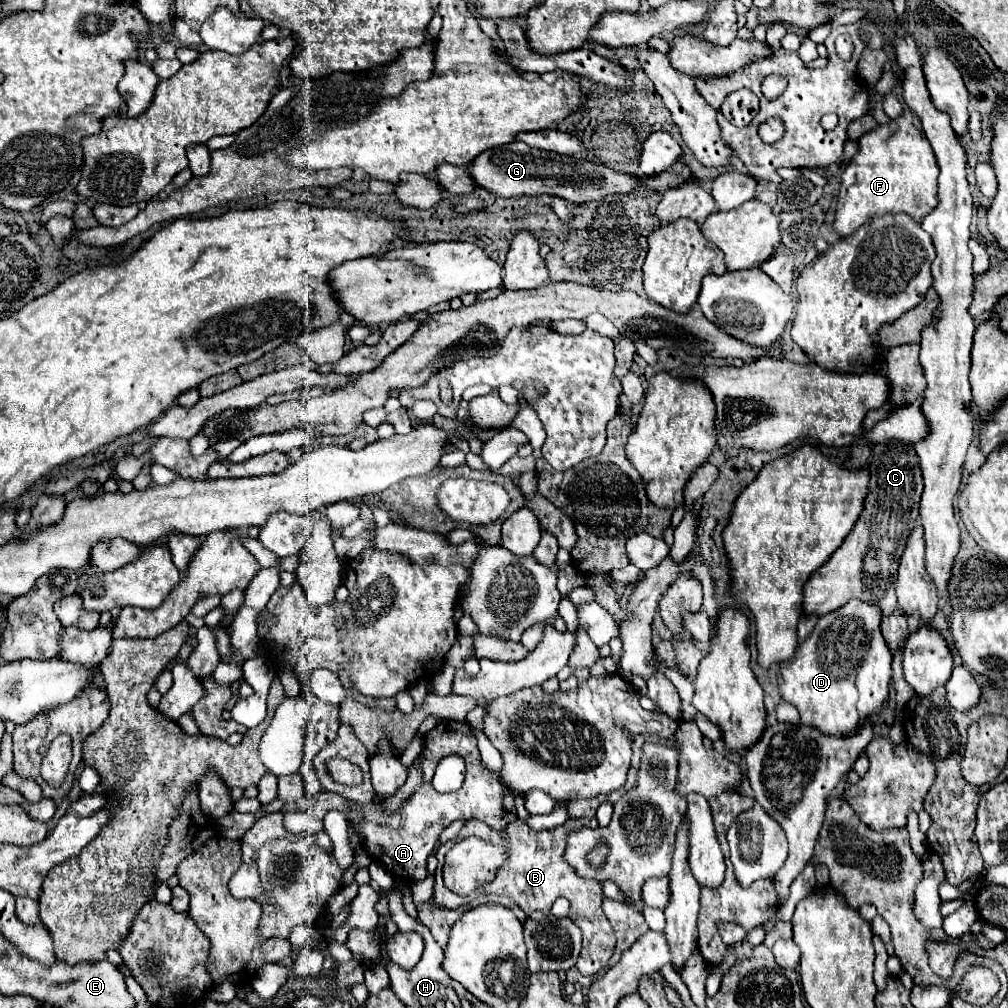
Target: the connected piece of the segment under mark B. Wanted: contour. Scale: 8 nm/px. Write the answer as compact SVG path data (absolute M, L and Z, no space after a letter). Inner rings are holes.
M471 819L453 841L443 843L437 849L437 861L439 861L439 875L441 875L441 865L443 865L443 857L447 853L447 849L461 841L463 837L469 835L477 835L483 841L489 843L507 843L507 859L505 863L499 867L499 875L495 877L495 893L505 895L509 899L513 899L527 915L531 911L549 911L553 901L557 897L567 897L573 903L573 911L569 911L569 917L581 927L583 931L583 949L577 961L577 969L583 975L593 975L597 971L601 971L615 947L615 933L611 929L611 923L607 921L605 913L603 913L603 889L601 889L601 881L597 879L583 879L577 875L577 871L565 861L565 847L567 847L568 833L574 828L597 827L595 819L575 819L568 820L565 825L553 827L553 829L543 829L543 831L531 831L525 821L515 819L513 823L509 823L503 831L495 831L485 823L479 823L477 819ZM529 851L539 851L539 853L529 853Z

